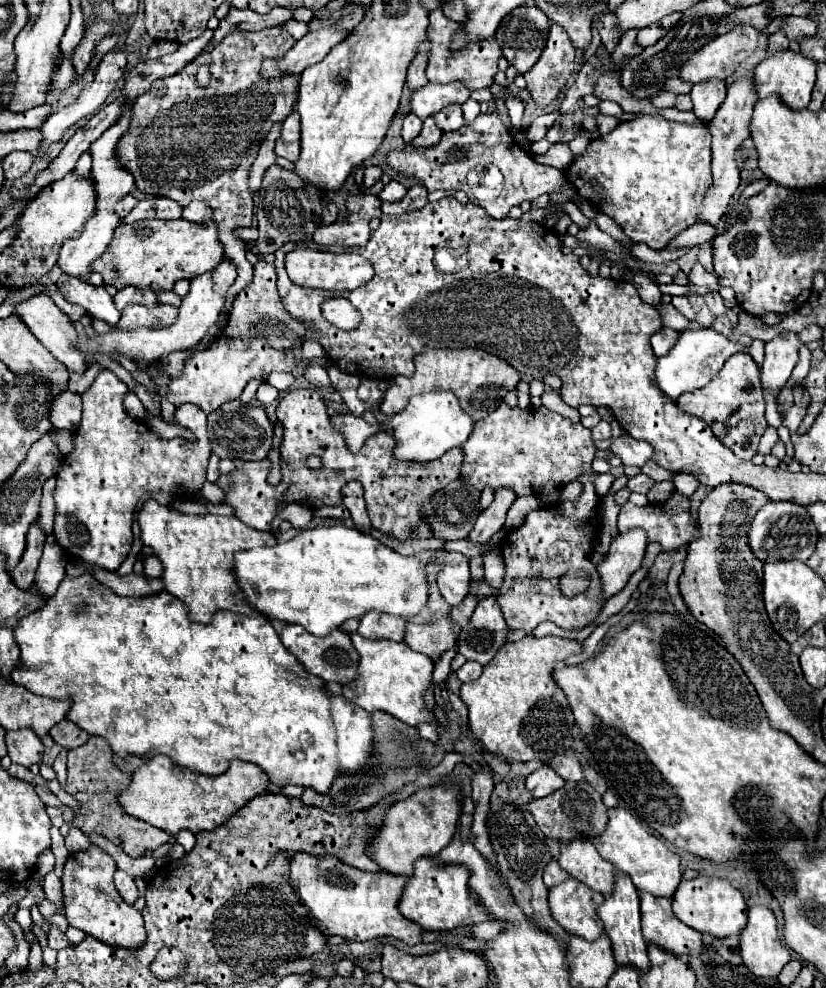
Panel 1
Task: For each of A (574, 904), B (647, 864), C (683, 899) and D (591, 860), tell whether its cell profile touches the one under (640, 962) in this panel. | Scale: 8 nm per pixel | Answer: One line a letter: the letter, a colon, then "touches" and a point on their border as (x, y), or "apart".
A: touches (599, 916)
B: touches (631, 879)
C: apart
D: touches (611, 886)

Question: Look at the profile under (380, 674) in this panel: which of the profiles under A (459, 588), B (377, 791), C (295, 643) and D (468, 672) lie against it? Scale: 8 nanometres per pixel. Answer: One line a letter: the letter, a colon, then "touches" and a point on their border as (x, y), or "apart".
A: apart
B: touches (395, 717)
C: touches (357, 660)
D: apart

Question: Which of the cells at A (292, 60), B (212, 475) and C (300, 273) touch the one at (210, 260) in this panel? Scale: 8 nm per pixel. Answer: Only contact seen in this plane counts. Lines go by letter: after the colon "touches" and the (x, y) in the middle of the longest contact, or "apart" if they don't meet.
A: apart
B: apart
C: apart

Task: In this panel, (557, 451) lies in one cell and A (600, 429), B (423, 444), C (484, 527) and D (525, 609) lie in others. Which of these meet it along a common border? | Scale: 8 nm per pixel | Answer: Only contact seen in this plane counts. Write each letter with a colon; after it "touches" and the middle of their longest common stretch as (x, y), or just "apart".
A: touches (591, 436)
B: touches (470, 434)
C: touches (508, 488)
D: touches (583, 472)

